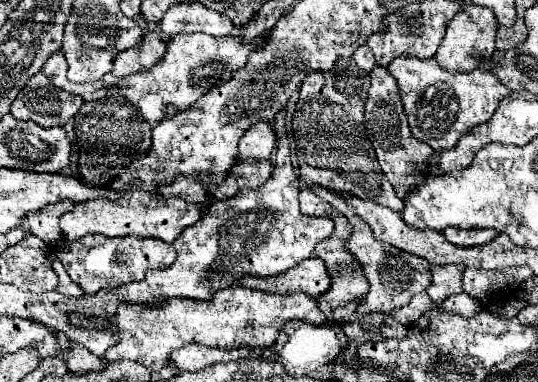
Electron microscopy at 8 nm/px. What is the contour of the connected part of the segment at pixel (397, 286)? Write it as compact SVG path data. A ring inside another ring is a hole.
M313 187L313 193L319 195L321 199L325 199L325 201L329 201L353 225L353 235L349 237L349 251L357 255L365 277L371 285L367 297L357 305L359 315L369 315L369 313L375 313L375 311L391 315L397 307L407 305L413 295L425 291L429 287L431 284L431 270L430 264L425 259L419 259L417 255L409 255L401 249L397 251L393 245L385 245L385 243L377 241L371 233L369 225L365 221L361 221L361 217L357 217L357 213L353 213L353 209L349 209L349 205L345 205L345 201L339 201L337 195L327 191L325 187ZM389 255L391 255L391 259L389 259Z

